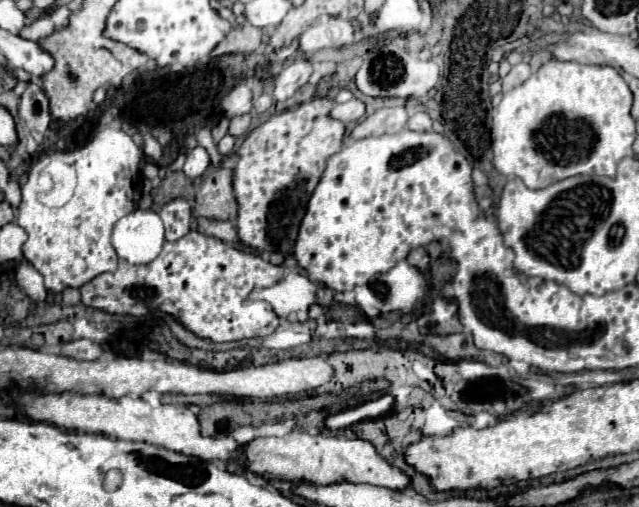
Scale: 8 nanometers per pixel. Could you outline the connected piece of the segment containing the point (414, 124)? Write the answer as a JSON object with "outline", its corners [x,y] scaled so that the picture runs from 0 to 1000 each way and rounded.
{"outline":[[[654,219],[654,223],[648,223],[642,231],[638,250],[645,258],[673,258],[676,254],[676,231],[670,223],[664,223],[664,219]]]}

